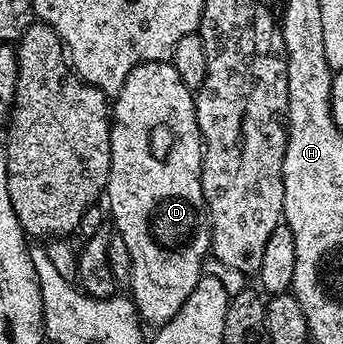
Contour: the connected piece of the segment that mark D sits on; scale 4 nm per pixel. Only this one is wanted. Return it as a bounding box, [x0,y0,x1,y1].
[105,61,211,328]

